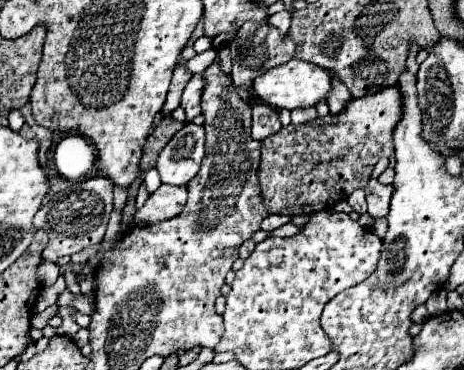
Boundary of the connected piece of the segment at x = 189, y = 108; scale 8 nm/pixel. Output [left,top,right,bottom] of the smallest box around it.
[180,75,204,121]

